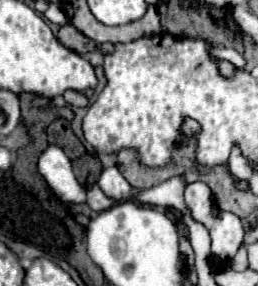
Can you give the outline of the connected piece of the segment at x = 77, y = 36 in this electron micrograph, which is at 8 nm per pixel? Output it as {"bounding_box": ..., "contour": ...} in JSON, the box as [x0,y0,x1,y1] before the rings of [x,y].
{"bounding_box":[57,22,115,54],"contour":[[[67,22],[59,28],[57,38],[63,46],[67,46],[67,48],[79,52],[79,54],[87,54],[87,52],[93,52],[93,50],[99,50],[101,54],[113,54],[113,50],[115,50],[115,44],[109,44],[109,42],[107,44],[95,44],[93,40],[85,38],[85,34],[81,34],[71,22]]]}

